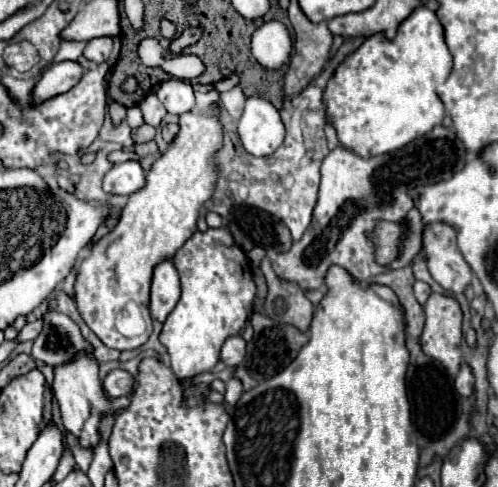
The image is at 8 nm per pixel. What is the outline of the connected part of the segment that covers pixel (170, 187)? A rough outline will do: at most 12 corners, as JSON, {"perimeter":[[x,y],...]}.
{"perimeter":[[217,116],[181,132],[81,262],[75,304],[115,350],[135,302],[151,334],[153,270],[197,230],[217,174]]}

